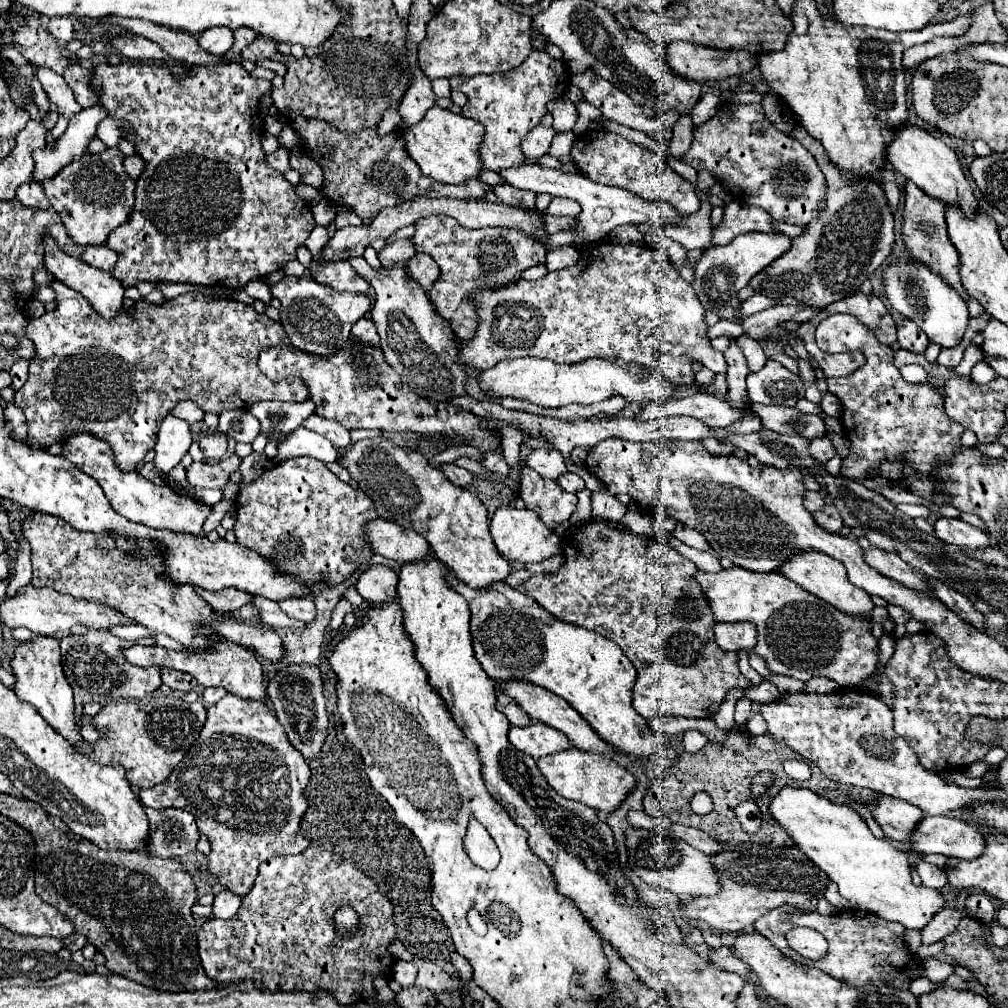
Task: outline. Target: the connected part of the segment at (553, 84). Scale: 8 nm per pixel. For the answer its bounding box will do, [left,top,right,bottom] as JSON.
[450,51,570,171]

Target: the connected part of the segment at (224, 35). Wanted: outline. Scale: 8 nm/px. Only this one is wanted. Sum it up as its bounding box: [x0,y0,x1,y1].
[198,27,234,55]

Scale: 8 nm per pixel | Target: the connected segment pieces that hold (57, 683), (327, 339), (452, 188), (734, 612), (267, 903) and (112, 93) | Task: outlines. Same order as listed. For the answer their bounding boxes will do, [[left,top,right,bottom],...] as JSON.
[[12,635,80,747],[272,277,372,355],[294,119,492,223],[696,567,878,687],[198,847,396,1005],[90,61,316,289]]

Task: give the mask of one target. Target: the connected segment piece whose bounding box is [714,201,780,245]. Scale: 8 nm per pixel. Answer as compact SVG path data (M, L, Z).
M732 201L726 207L726 219L720 229L714 229L714 245L724 245L730 243L738 235L746 235L752 231L762 231L762 233L780 233L772 225L772 217L760 209L760 207L748 207Z

